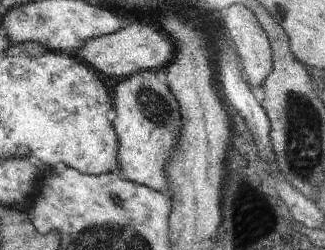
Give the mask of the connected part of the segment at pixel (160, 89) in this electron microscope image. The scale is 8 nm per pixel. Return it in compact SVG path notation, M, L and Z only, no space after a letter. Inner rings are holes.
M139 71L121 80L114 88L116 116L112 125L118 138L119 174L153 190L168 192L164 166L177 142L181 117L177 99L163 76L163 71Z

